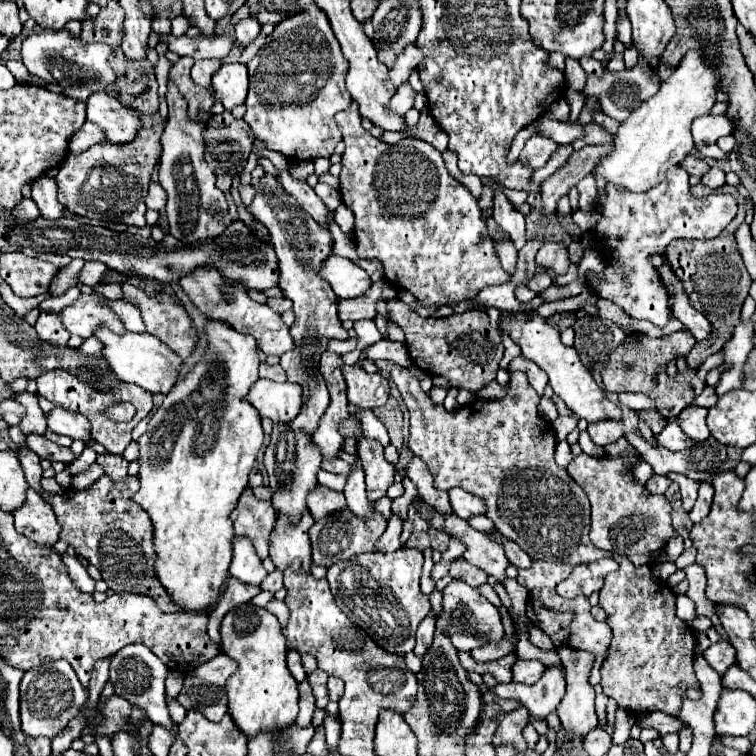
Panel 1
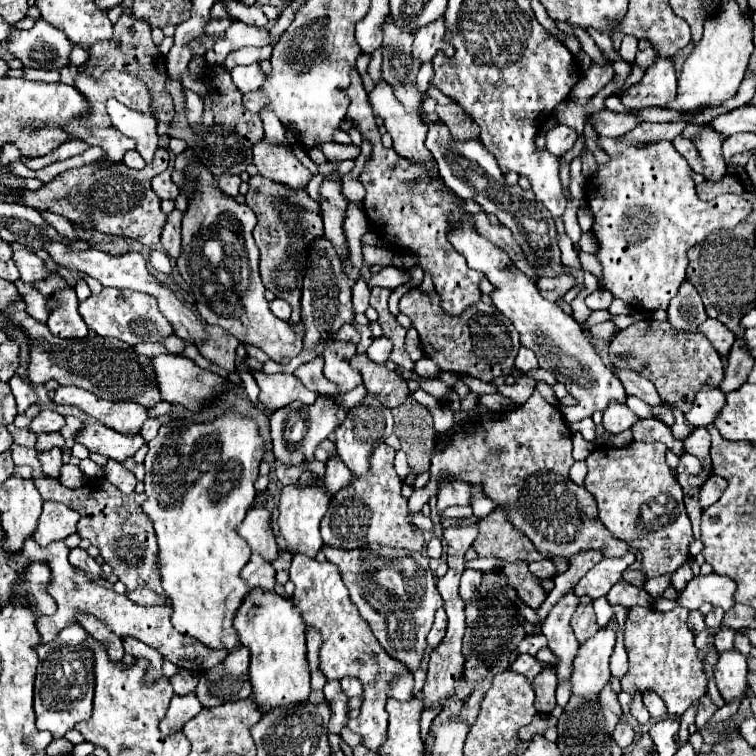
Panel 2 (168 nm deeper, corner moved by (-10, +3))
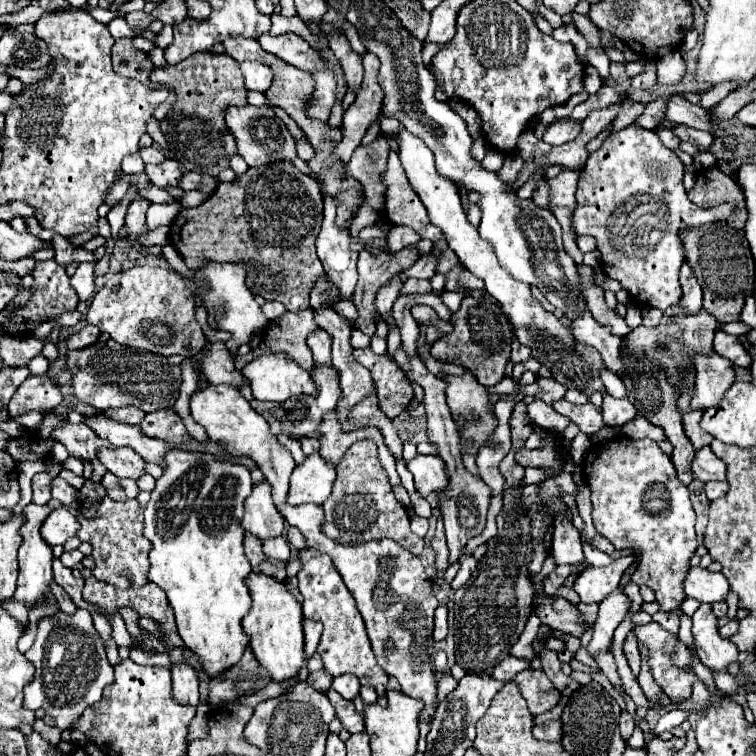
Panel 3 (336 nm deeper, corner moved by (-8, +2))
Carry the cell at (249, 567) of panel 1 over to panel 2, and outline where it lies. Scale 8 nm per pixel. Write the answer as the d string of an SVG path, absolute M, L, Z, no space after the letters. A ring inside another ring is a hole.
M250 505L244 521L238 525L238 535L242 535L250 549L260 553L266 561L278 555L278 535L272 533L272 513L268 507Z

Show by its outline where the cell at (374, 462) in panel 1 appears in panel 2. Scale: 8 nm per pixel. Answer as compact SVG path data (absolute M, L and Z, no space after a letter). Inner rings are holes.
M380 443L370 455L370 475L366 475L366 479L352 477L350 487L346 487L346 491L338 491L338 495L332 497L320 523L322 539L326 545L338 549L358 549L368 543L382 543L408 551L424 549L424 533L410 523L408 503L400 495L402 483L394 471L394 455L396 451L392 447Z

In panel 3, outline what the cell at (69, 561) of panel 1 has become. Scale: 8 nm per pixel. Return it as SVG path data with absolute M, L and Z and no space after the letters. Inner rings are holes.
M72 550L72 552L64 552L64 554L60 556L60 560L62 560L64 566L76 568L76 566L80 566L80 562L84 560L84 554L82 554L80 550Z

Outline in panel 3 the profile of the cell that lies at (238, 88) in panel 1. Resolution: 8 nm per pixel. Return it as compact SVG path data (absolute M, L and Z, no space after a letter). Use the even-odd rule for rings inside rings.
M240 62L240 70L244 74L244 86L246 90L258 90L266 92L272 84L272 70L266 64L260 62Z

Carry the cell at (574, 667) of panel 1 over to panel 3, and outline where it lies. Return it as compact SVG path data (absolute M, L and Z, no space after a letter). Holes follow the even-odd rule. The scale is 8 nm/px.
M620 590L612 592L612 596L606 596L600 602L600 614L594 624L594 636L586 646L590 656L596 656L598 652L608 652L612 634L618 628L618 624L624 620L628 608L630 608L630 600Z

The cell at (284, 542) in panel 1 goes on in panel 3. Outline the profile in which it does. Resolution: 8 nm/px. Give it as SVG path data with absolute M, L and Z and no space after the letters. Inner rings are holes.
M312 454L304 460L304 464L294 468L286 502L292 506L298 506L302 502L322 504L332 494L334 478L336 470L324 462L320 454Z

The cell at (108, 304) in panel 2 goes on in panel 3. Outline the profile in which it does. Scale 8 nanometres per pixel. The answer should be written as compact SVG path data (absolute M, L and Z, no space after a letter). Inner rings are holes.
M130 266L110 278L110 288L104 286L88 304L86 322L100 328L118 344L156 352L162 356L182 354L196 356L204 348L206 338L194 318L194 290L166 266Z

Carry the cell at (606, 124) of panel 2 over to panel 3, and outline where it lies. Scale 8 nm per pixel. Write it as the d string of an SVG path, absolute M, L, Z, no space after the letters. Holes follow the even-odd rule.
M658 98L658 100L654 100L654 102L646 104L646 110L644 110L644 114L642 114L642 116L638 116L636 124L638 124L640 128L654 130L654 128L658 128L658 126L660 126L660 122L662 122L660 114L664 116L664 98Z

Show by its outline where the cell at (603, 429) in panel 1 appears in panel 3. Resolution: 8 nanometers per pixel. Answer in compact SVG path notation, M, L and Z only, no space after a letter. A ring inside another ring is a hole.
M604 394L604 404L602 404L602 416L604 424L612 428L620 428L622 424L634 420L638 416L638 410L632 406L628 398L612 398L610 394Z

